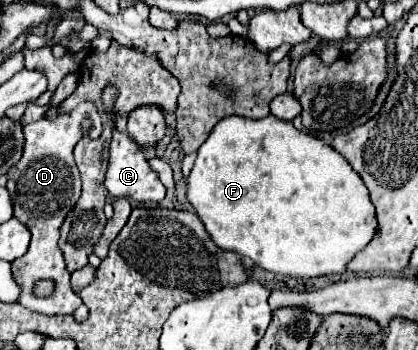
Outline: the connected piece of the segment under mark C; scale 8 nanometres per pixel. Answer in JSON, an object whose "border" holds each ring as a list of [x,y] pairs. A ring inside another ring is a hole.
{"border":[[[116,127],[112,129],[112,141],[108,145],[108,169],[106,169],[104,187],[112,199],[126,197],[136,203],[146,203],[146,201],[158,203],[166,197],[166,187],[160,183],[158,175],[150,169],[142,149],[126,133],[120,133]]]}

